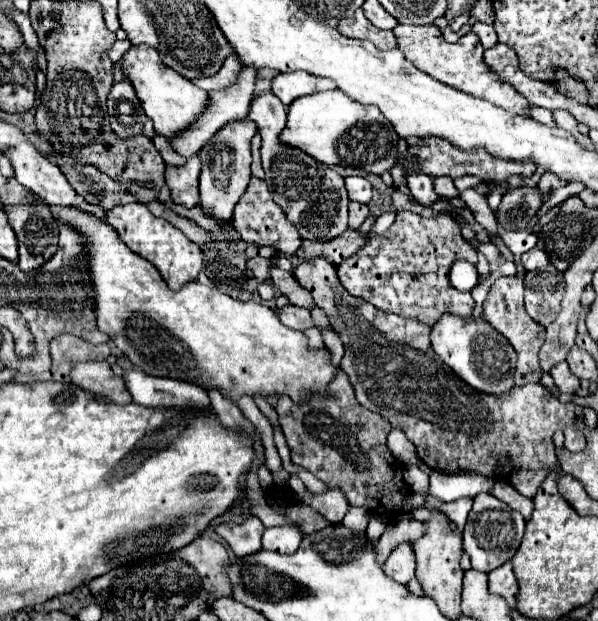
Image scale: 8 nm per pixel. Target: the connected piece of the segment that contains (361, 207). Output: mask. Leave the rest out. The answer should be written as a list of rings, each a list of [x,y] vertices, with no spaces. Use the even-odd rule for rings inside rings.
[[[350,202],[350,220],[348,220],[348,230],[354,230],[358,232],[362,222],[366,220],[368,216],[368,206],[366,204],[360,204],[360,202]]]

